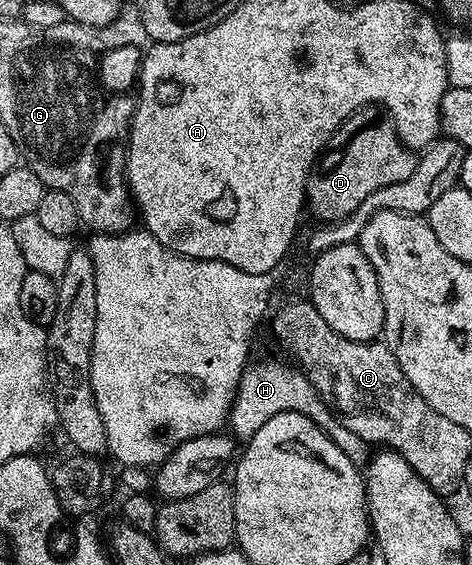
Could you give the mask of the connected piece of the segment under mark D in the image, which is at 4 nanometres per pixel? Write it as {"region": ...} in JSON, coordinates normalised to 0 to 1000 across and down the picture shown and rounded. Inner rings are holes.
{"region":[[[799,189],[758,193],[706,234],[655,301],[655,320],[646,327],[653,375],[663,375],[680,395],[727,388],[744,381],[786,338],[864,317],[871,303],[879,303],[883,280],[886,273],[845,246],[831,207]]]}

